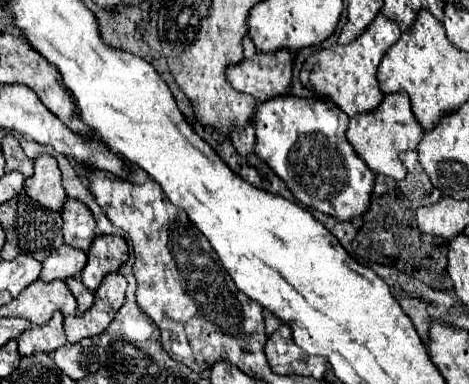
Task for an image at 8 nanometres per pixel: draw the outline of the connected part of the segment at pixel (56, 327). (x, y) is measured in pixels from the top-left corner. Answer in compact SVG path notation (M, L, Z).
M56 312L48 324L44 326L32 326L18 338L18 352L20 356L30 356L34 352L54 352L56 348L64 346L66 334L64 334L64 316Z

